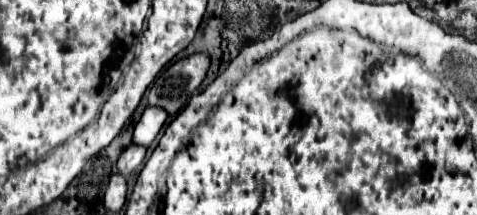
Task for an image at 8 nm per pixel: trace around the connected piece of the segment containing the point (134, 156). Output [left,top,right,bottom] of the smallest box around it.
[117,143,147,177]

